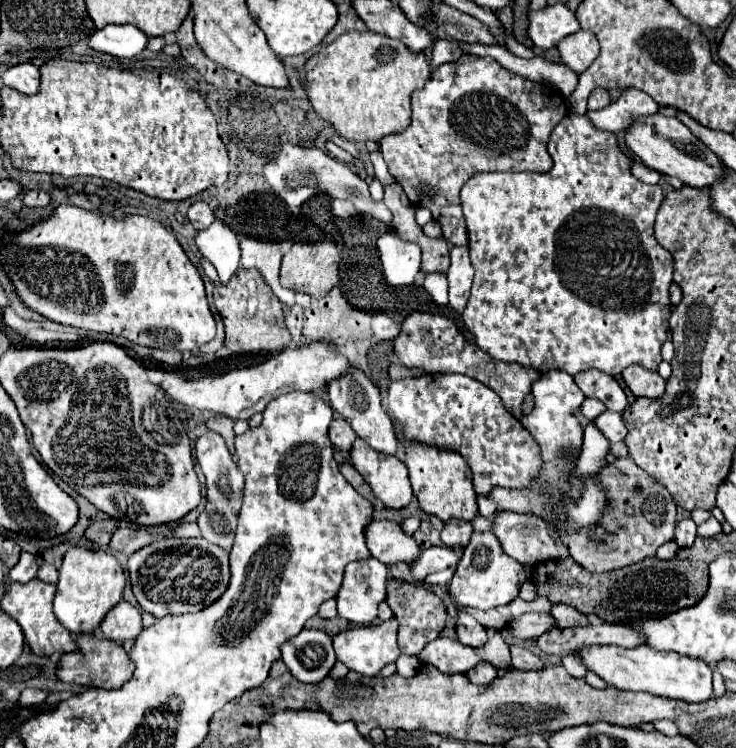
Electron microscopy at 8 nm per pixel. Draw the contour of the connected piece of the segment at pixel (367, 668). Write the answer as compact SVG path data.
M396 617L384 621L382 625L368 625L368 627L356 627L356 629L342 631L334 637L336 657L338 657L338 661L346 663L348 669L352 669L352 671L358 671L358 673L368 675L368 677L378 675L384 665L396 661L400 655L400 649L396 643L396 633L398 633Z

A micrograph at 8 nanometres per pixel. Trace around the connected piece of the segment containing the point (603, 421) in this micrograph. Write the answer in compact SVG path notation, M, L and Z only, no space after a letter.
M604 411L604 413L600 413L592 423L598 427L598 431L600 431L610 443L622 441L624 435L626 435L626 427L624 427L624 421L622 421L622 415L620 415L620 413Z

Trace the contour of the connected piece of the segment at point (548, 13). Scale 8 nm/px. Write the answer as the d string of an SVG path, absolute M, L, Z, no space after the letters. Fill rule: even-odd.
M562 3L544 7L540 11L532 11L528 19L530 19L528 35L534 41L534 45L542 51L556 47L562 37L580 31L574 13Z

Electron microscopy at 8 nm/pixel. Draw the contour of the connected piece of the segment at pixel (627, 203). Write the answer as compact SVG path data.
M566 115L550 135L548 153L554 159L554 167L548 173L476 173L462 187L462 211L470 235L468 247L474 267L472 295L462 315L464 325L474 335L476 345L494 359L504 363L520 363L540 373L560 369L576 375L586 369L598 369L608 375L620 375L632 363L656 371L662 361L660 349L668 335L668 319L672 311L668 295L668 287L672 283L672 255L660 247L654 237L654 219L664 199L662 189L660 185L646 185L638 181L630 171L634 159L620 149L616 135L612 131L596 129L588 115Z

